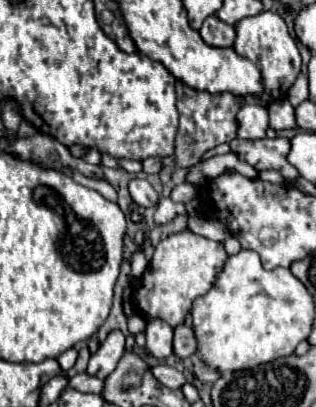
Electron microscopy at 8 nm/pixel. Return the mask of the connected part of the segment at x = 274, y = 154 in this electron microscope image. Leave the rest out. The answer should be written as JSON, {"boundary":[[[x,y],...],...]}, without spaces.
{"boundary":[[[276,137],[276,139],[232,139],[230,141],[232,153],[236,153],[240,159],[248,161],[256,171],[262,169],[276,169],[282,173],[282,177],[292,183],[300,177],[298,169],[288,163],[290,153],[290,139]]]}

